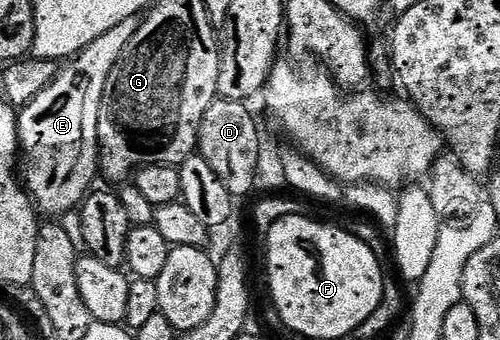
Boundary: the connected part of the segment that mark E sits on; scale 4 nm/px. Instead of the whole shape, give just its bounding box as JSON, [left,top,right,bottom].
[17,16,141,218]

